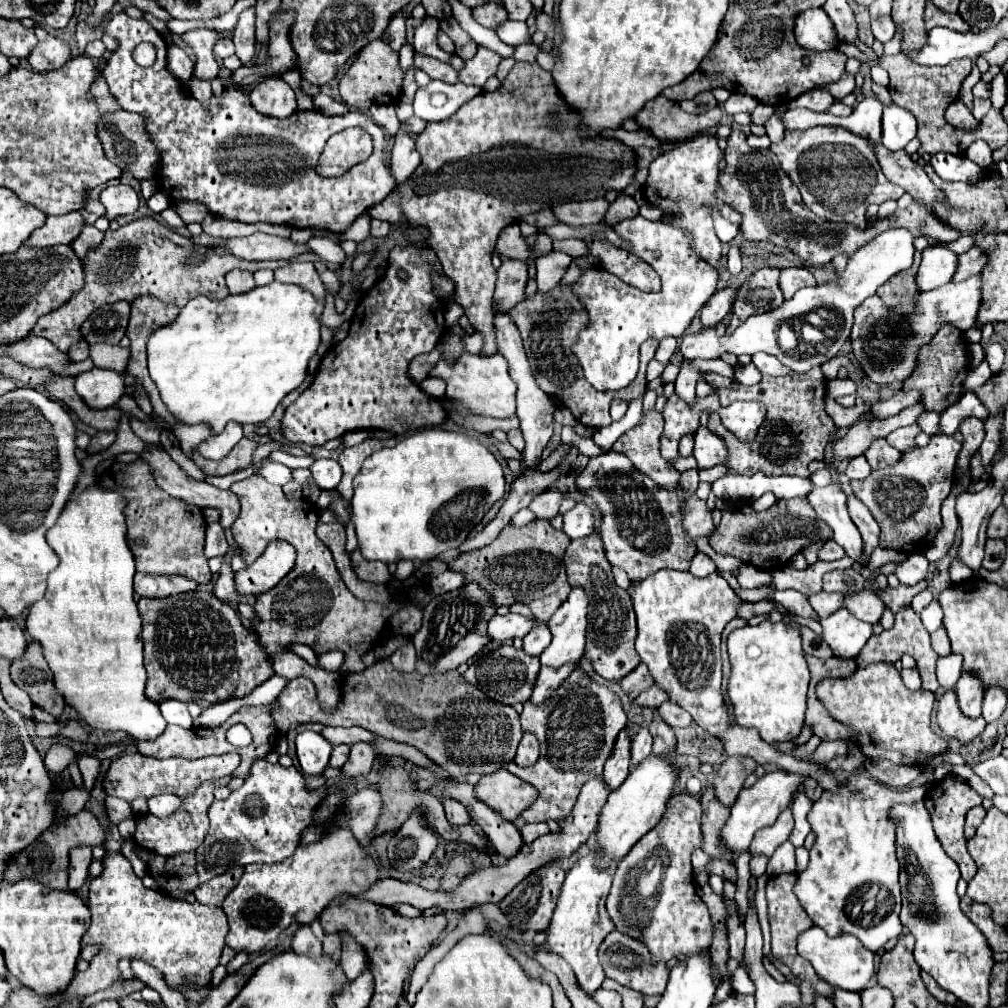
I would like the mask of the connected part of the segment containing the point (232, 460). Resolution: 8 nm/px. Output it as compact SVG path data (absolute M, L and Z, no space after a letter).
M242 438L242 440L232 448L232 452L230 452L226 458L218 460L218 462L206 460L206 458L200 456L198 452L194 452L194 458L192 458L192 460L196 462L196 466L198 466L206 476L226 476L226 474L232 474L232 472L236 472L236 470L240 470L240 468L246 468L246 466L252 462L252 452L254 452L256 446L258 446L256 442L252 442L252 440L248 440L248 438Z

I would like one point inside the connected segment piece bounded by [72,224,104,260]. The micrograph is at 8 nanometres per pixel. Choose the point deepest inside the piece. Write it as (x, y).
(90, 236)

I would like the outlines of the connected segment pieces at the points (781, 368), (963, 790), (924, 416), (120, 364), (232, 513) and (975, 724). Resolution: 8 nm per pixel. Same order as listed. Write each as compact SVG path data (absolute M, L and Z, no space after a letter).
M760 354L760 356L752 356L752 362L756 364L756 368L762 374L768 374L768 376L784 376L784 374L790 374L790 370L776 356Z
M946 774L942 780L936 780L930 790L926 792L926 808L930 808L930 816L932 816L932 826L936 832L936 838L940 840L944 852L958 864L960 874L966 882L970 882L976 874L976 864L972 860L972 856L968 854L966 848L966 838L964 838L964 818L966 812L974 806L982 804L982 798L966 784L964 778L956 776L956 774Z
M922 412L918 416L918 426L926 432L926 434L940 434L940 414L936 412Z
M94 344L90 346L90 358L98 368L110 368L116 372L124 372L130 360L130 350L120 344Z
M146 444L146 448L144 448L144 452L140 454L140 458L150 464L154 480L156 480L158 486L160 486L162 490L166 490L170 496L176 496L176 498L180 498L180 500L184 500L184 502L190 502L190 504L196 504L196 506L200 506L200 508L208 508L208 506L220 508L220 512L222 512L222 516L220 516L222 522L220 522L220 524L222 524L224 528L230 528L230 526L234 524L234 520L238 518L240 504L238 504L238 496L234 496L232 490L220 490L220 488L216 488L216 486L210 486L210 484L206 484L206 482L198 482L198 480L186 476L186 472L184 472L160 446L156 446L156 444Z
M952 690L940 696L936 718L938 718L938 726L942 734L946 738L956 738L962 746L970 744L986 728L986 722L982 716L976 720L962 716L958 702L956 702L956 694Z

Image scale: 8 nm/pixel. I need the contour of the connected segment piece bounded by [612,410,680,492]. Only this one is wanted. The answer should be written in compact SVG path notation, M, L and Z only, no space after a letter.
M652 410L642 426L632 428L618 438L612 449L620 454L626 454L632 464L646 476L650 476L660 488L668 488L678 492L680 486L680 472L676 472L668 460L660 456L660 434L664 428L662 414Z

